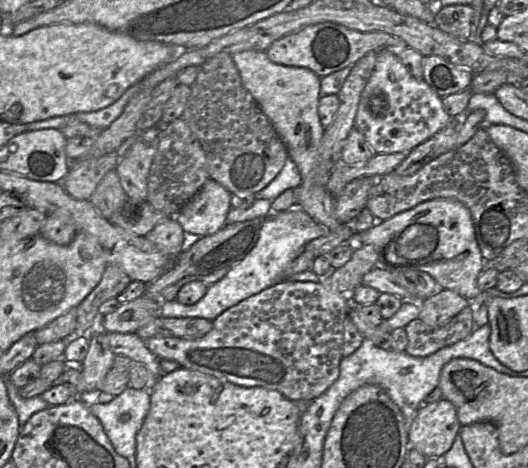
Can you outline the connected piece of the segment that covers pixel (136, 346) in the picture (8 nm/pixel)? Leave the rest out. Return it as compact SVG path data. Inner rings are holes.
M107 333L107 341L115 355L123 355L143 364L150 373L152 383L164 375L161 360L149 350L146 341L136 333Z

